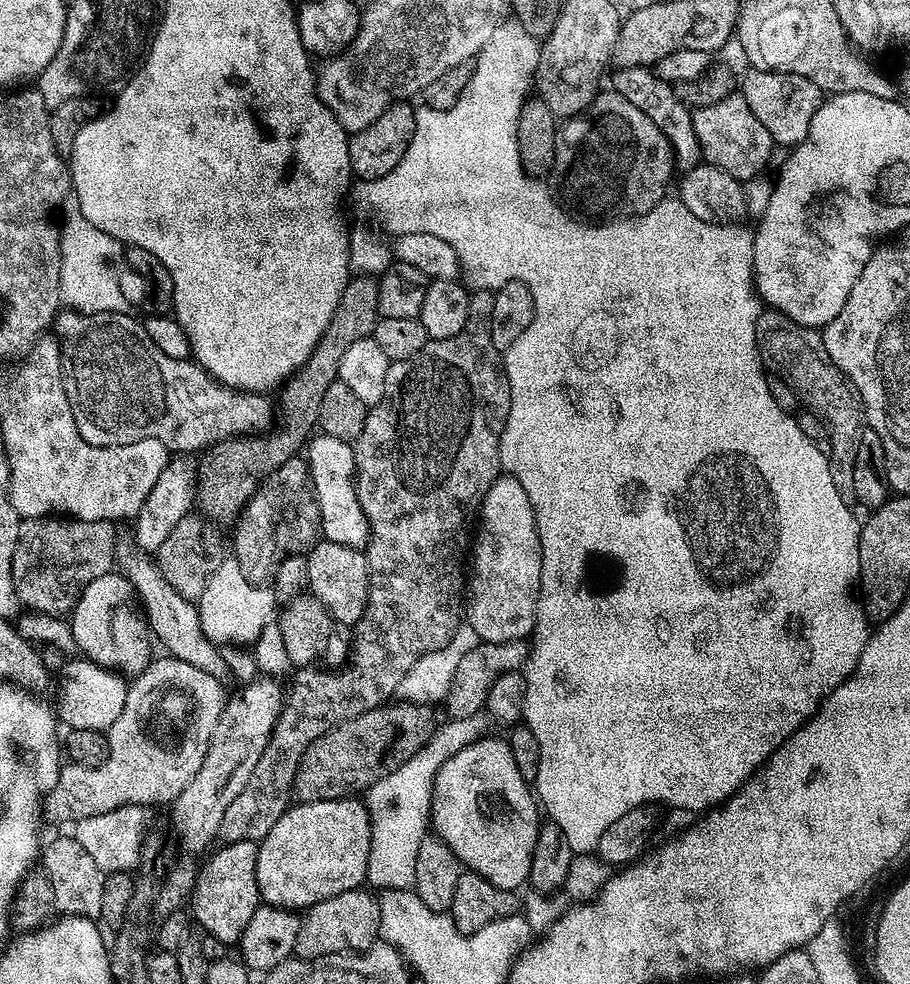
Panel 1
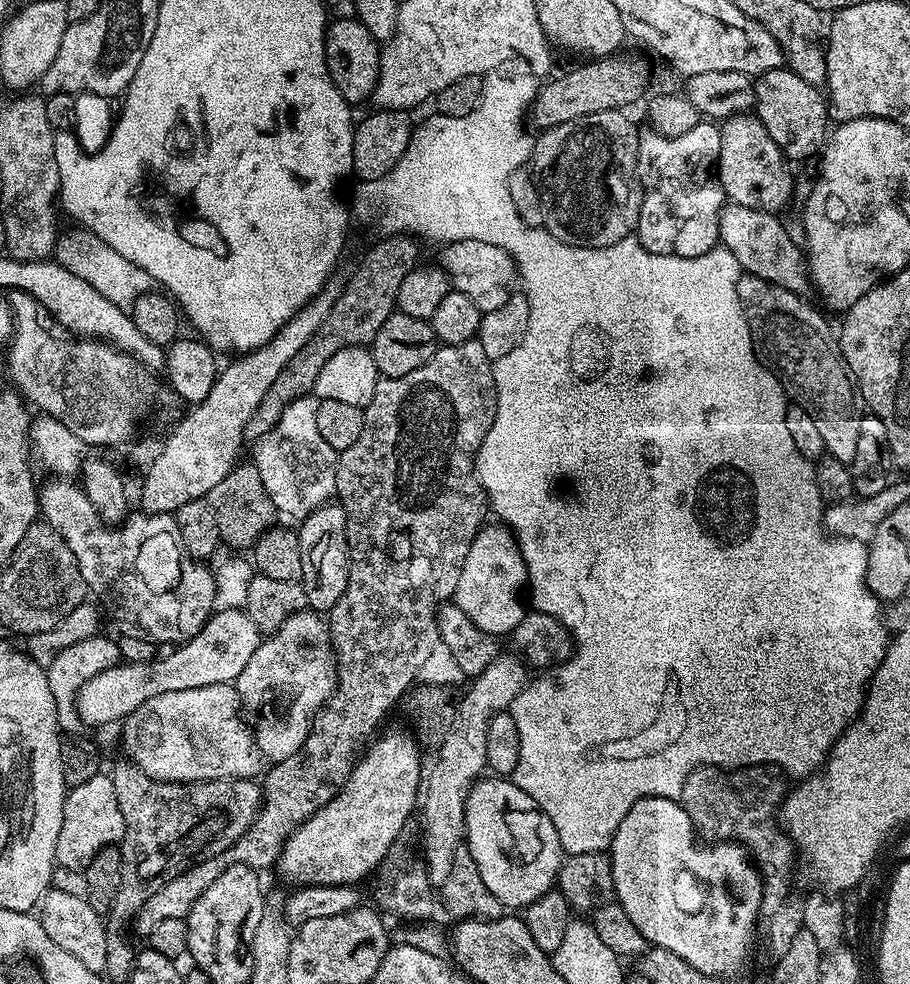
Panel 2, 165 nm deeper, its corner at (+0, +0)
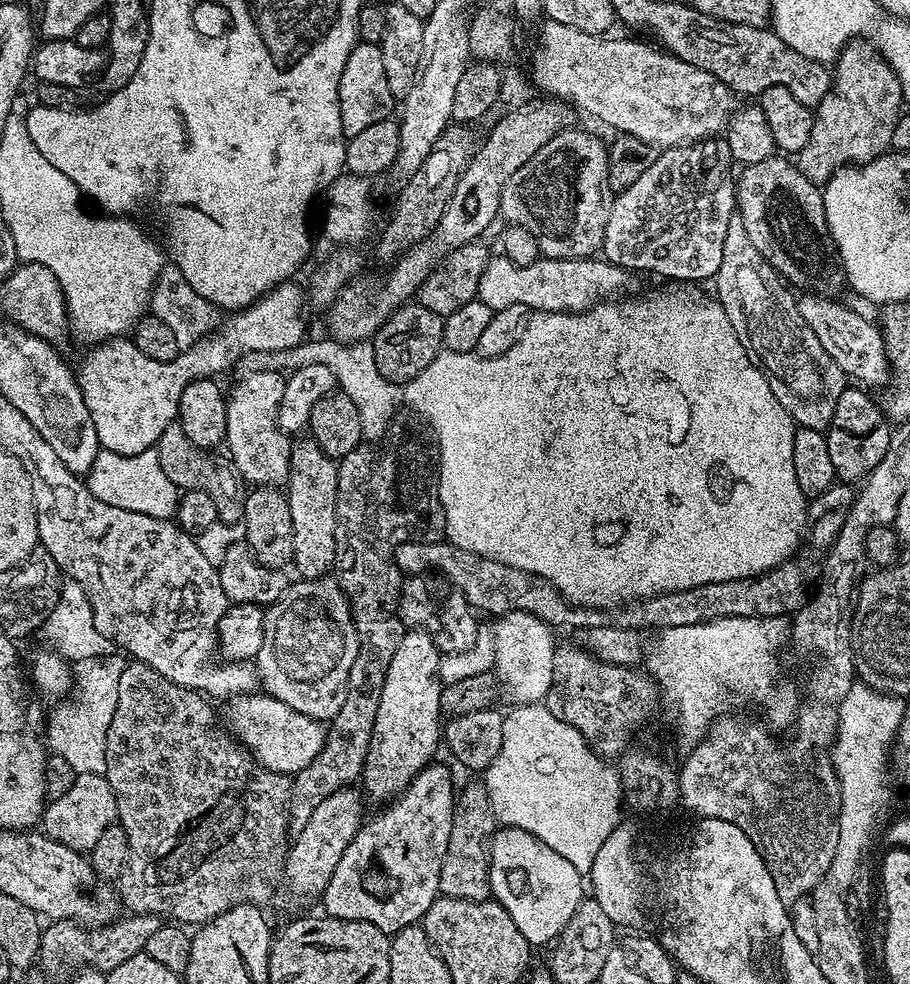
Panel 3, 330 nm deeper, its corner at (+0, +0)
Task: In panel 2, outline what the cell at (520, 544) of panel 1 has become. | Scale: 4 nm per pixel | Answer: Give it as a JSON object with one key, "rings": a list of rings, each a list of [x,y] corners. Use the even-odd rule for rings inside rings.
{"rings":[[[499,523],[490,524],[481,527],[474,542],[470,542],[470,554],[466,554],[466,563],[463,564],[462,574],[458,578],[454,604],[461,608],[463,614],[478,629],[495,638],[502,638],[515,631],[526,613],[526,604],[524,607],[520,601],[520,591],[525,591],[528,571],[520,546],[511,531]]]}

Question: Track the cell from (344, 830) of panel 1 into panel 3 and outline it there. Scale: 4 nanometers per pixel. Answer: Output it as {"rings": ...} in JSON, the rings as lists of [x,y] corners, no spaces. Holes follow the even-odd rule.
{"rings":[[[408,630],[398,642],[394,658],[390,658],[362,773],[362,792],[369,801],[395,800],[426,765],[437,759],[436,747],[442,744],[441,655],[427,631]]]}

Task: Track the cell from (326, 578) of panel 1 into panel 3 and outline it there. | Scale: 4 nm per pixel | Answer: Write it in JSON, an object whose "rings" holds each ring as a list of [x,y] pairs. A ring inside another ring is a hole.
{"rings":[[[297,439],[292,445],[292,465],[286,481],[290,522],[294,530],[292,564],[296,576],[317,580],[333,571],[336,562],[336,499],[338,498],[338,464],[316,445],[315,440]]]}

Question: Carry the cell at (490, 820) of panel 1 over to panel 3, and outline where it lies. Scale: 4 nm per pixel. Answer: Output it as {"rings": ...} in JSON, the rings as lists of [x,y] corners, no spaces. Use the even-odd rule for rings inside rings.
{"rings":[[[501,827],[496,835],[492,837],[492,849],[488,851],[488,861],[490,862],[490,886],[492,896],[514,918],[514,926],[522,930],[522,938],[530,946],[536,944],[551,945],[559,937],[561,930],[570,922],[570,914],[578,910],[580,901],[586,896],[586,880],[578,870],[574,870],[571,862],[566,862],[558,850],[550,850],[546,842],[534,838],[521,828]]]}

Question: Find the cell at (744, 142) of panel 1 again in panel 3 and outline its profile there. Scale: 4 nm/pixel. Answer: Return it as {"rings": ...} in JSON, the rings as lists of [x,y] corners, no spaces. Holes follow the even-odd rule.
{"rings":[[[780,154],[766,158],[766,162],[743,165],[734,183],[736,212],[758,254],[762,254],[793,289],[804,288],[800,290],[825,298],[835,297],[845,278],[837,267],[837,257],[830,254],[824,193],[817,184],[806,179],[791,159]]]}

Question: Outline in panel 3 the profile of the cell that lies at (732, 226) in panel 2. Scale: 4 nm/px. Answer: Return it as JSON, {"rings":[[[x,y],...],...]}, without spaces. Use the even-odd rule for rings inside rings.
{"rings":[[[804,294],[797,299],[796,305],[810,330],[814,330],[814,338],[822,342],[822,350],[838,362],[838,366],[844,371],[845,377],[852,376],[857,385],[868,384],[887,385],[890,380],[890,365],[888,351],[884,345],[884,334],[879,327],[876,328],[860,312],[839,304],[839,299],[825,298],[815,294]]]}

